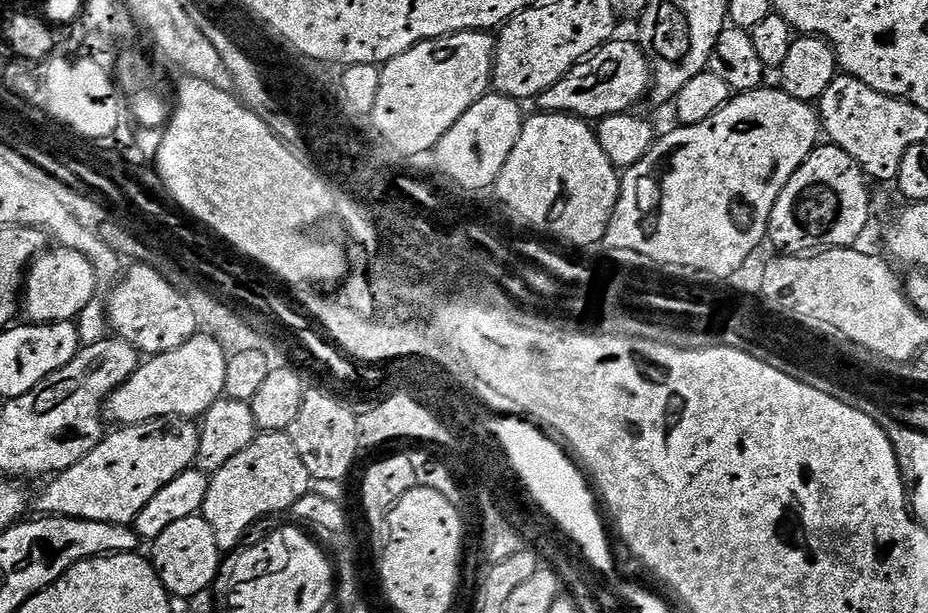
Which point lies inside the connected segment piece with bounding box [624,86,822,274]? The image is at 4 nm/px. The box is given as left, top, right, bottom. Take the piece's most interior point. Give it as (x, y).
(725, 175)

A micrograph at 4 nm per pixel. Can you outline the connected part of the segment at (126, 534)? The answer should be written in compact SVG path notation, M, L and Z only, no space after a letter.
M49 515L47 518L28 518L23 521L24 530L20 534L32 534L32 538L38 538L38 528L42 528L42 536L48 538L48 548L56 550L56 564L48 568L48 578L55 578L56 574L62 574L62 568L68 572L78 562L90 560L98 556L109 554L132 554L142 542L142 536L135 527L128 524L107 524L105 520L82 520L74 516Z

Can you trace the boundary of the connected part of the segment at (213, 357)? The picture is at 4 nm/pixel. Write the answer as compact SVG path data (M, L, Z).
M194 336L184 345L145 359L136 373L112 393L112 412L124 426L157 418L203 417L208 407L221 399L229 359L225 345L216 336Z

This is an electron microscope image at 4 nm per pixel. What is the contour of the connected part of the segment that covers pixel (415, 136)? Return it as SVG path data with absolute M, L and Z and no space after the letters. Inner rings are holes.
M473 30L423 40L402 53L400 60L388 68L384 74L380 104L376 104L376 120L380 120L380 128L384 128L384 136L388 136L392 144L400 144L400 148L408 148L408 152L420 152L428 148L449 124L458 122L462 114L485 99L487 88L492 84L490 61L496 54L496 40L488 36L491 35L487 31Z

